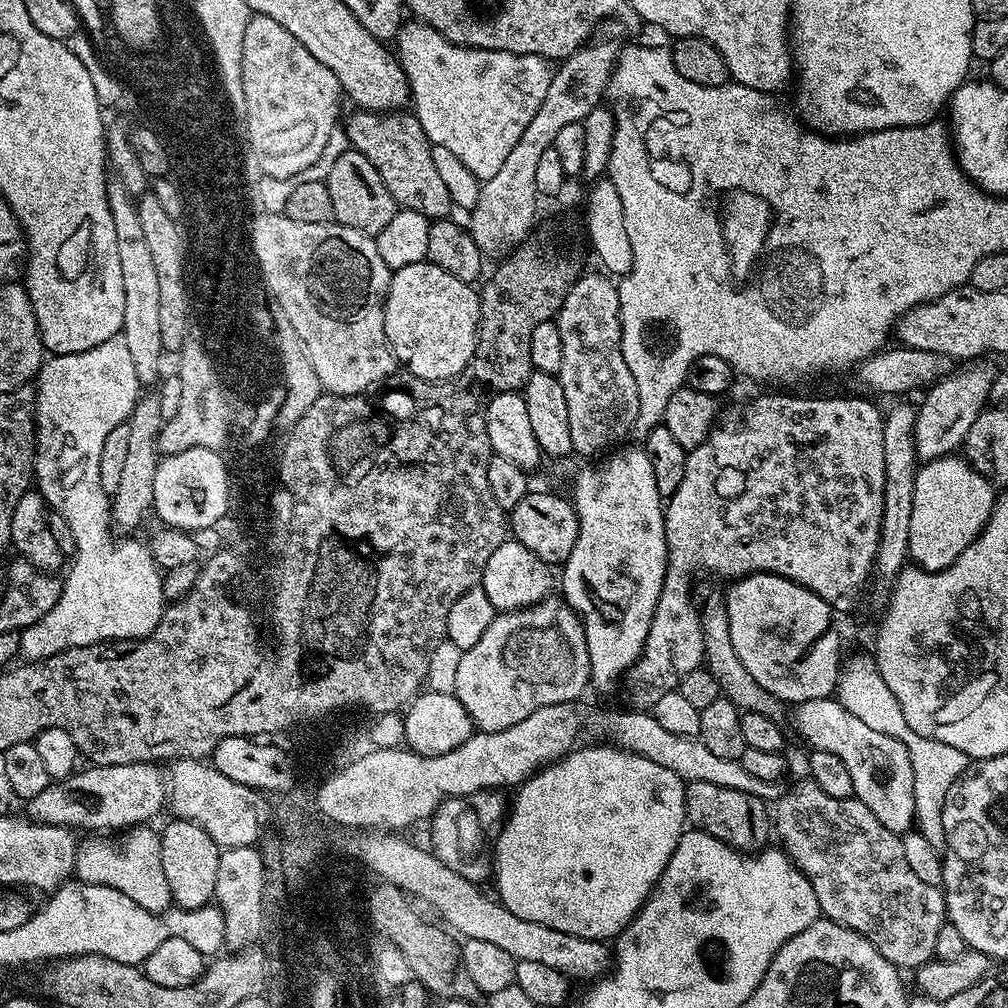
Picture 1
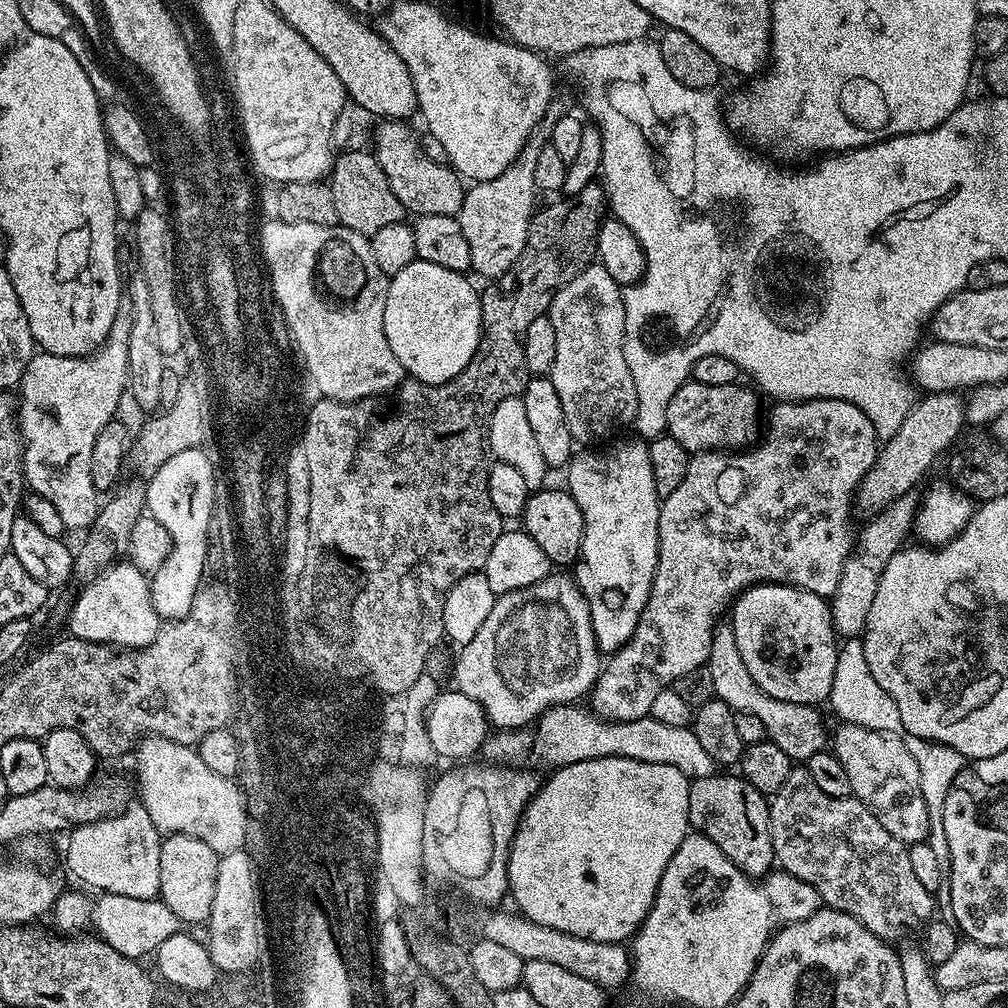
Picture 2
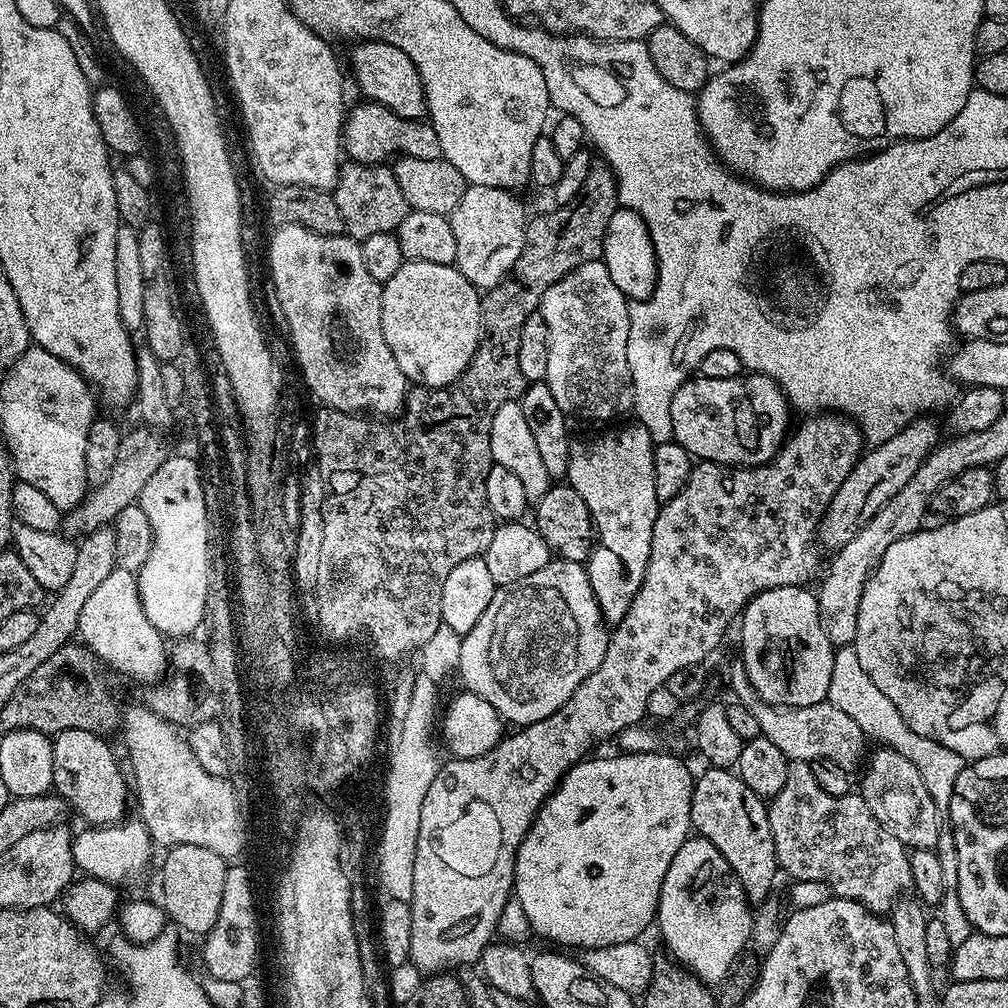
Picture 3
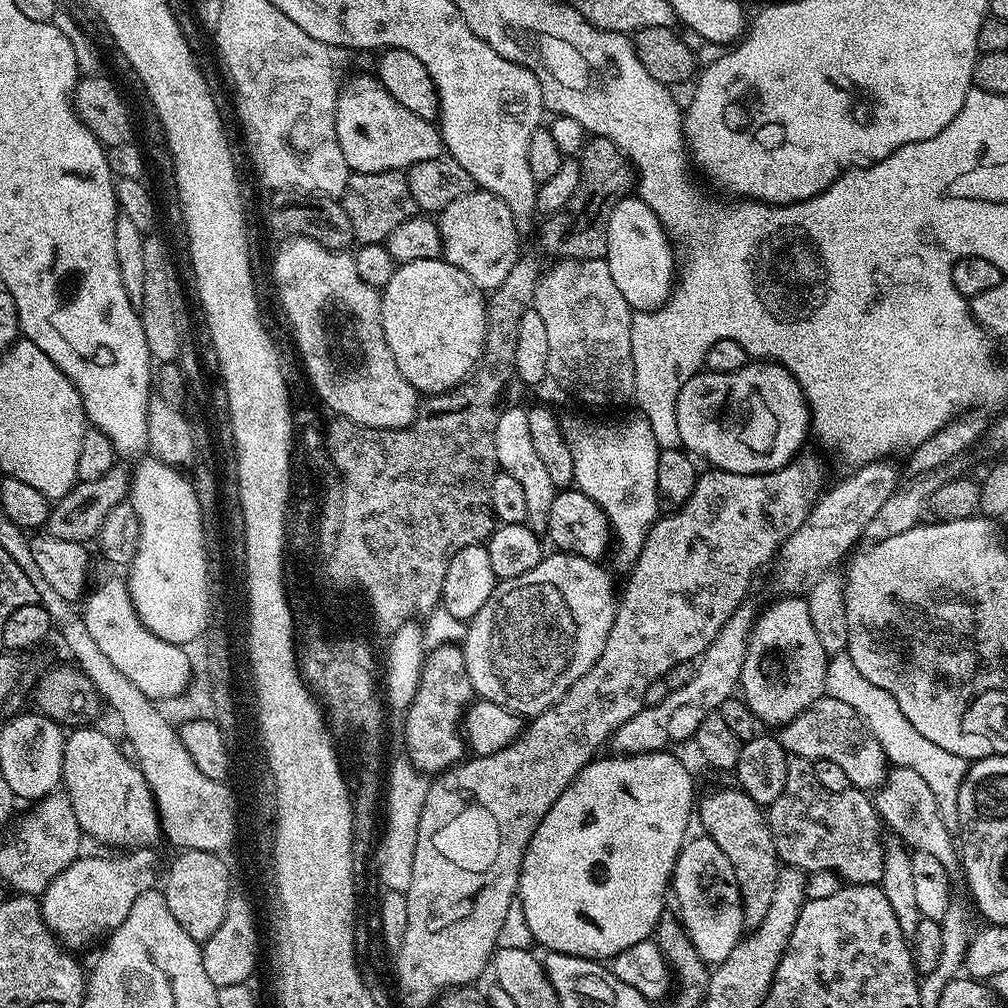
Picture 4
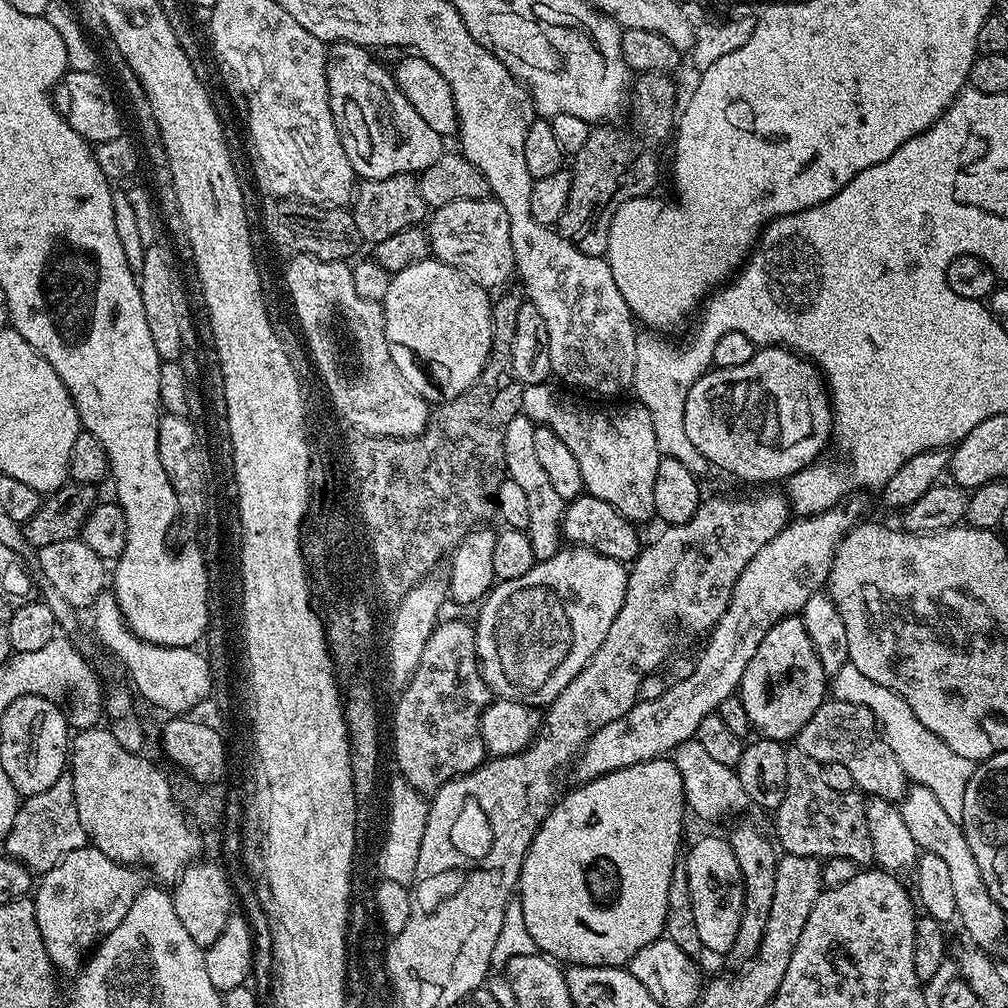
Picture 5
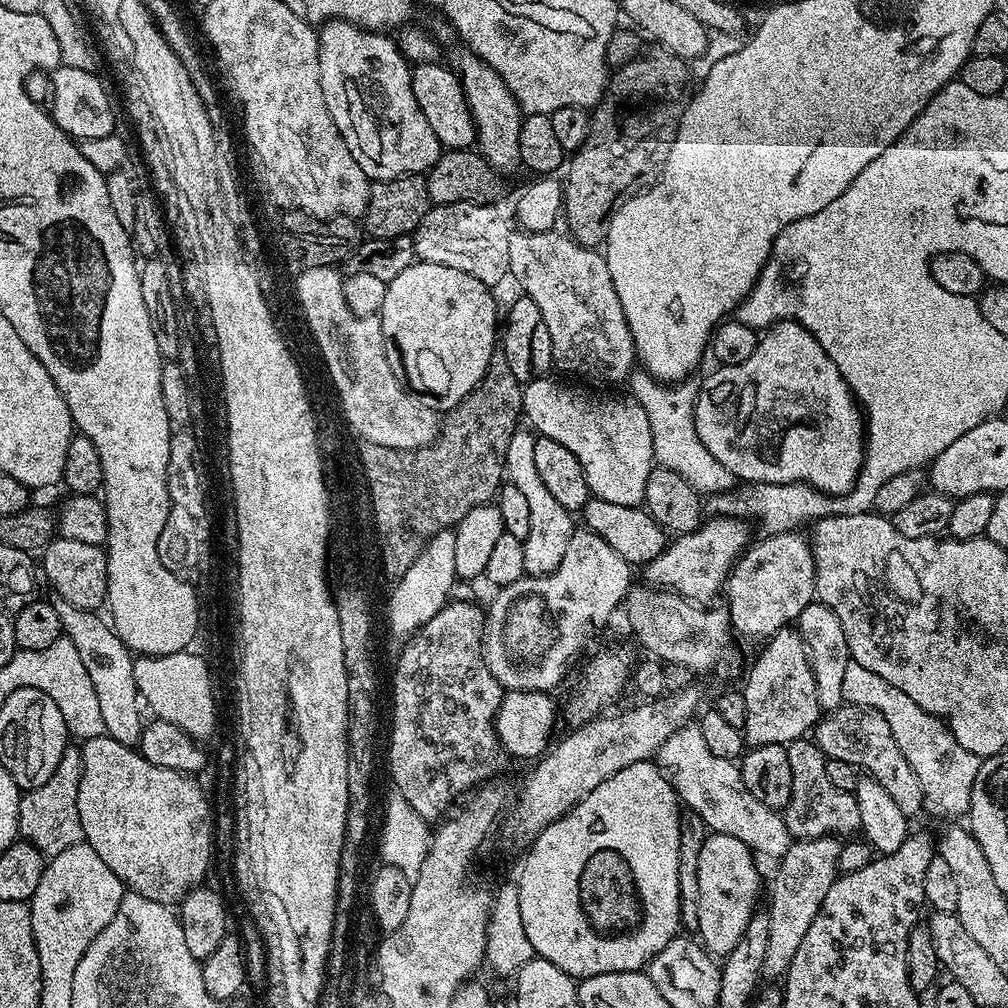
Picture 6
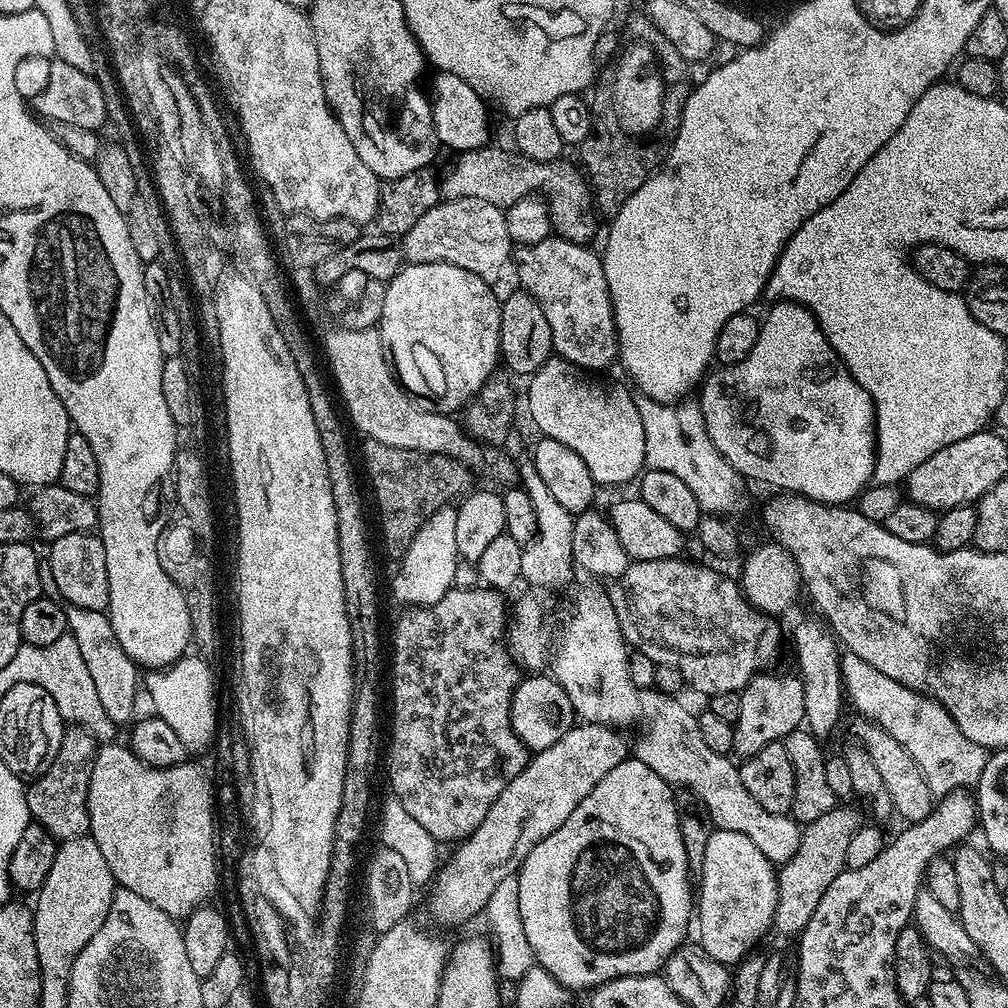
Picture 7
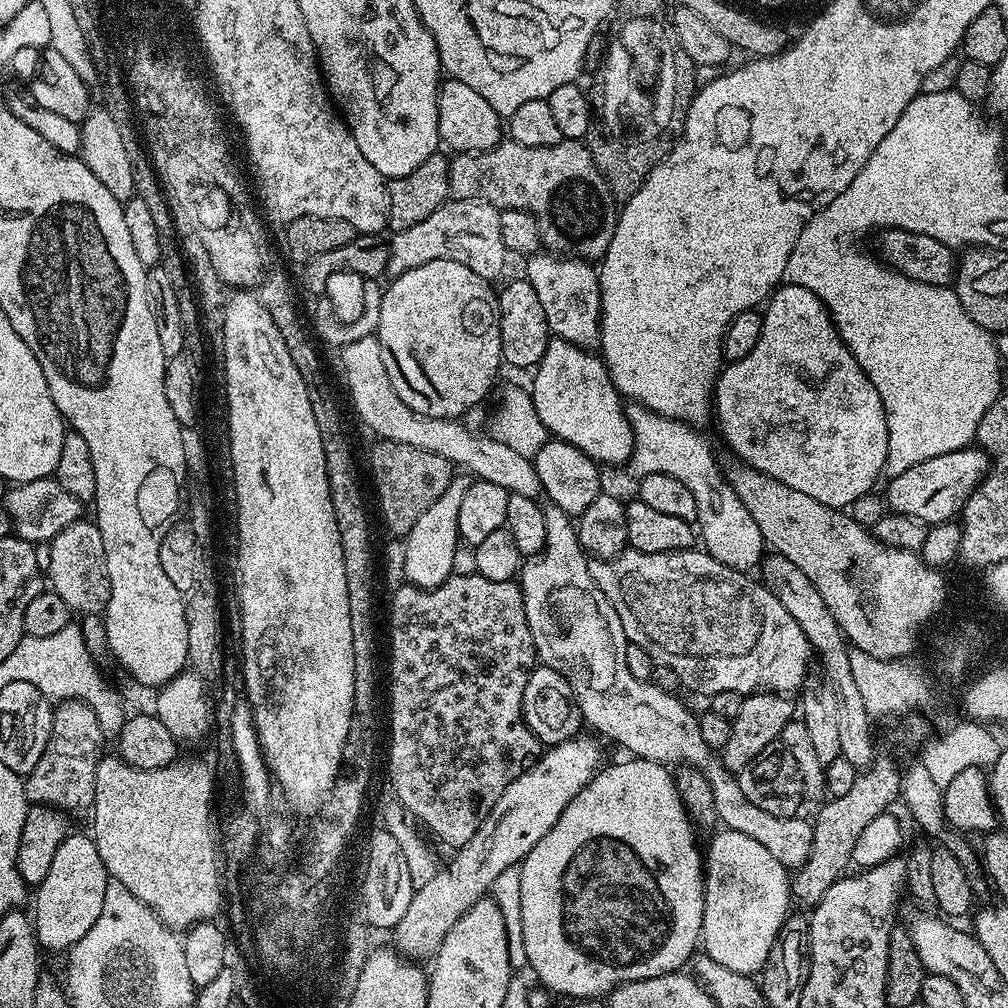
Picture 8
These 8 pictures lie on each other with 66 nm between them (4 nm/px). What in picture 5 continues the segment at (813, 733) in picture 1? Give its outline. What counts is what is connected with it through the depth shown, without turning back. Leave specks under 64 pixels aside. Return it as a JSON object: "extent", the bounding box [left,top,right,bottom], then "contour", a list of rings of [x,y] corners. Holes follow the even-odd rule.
{"extent":[898,784,1006,950],"contour":[[[912,784],[898,807],[917,849],[938,854],[938,858],[946,862],[954,885],[954,899],[958,901],[958,924],[964,927],[965,934],[972,939],[969,941],[975,947],[992,950],[1004,936],[1006,913],[1000,909],[998,902],[994,902],[986,882],[982,882],[982,870],[978,870],[978,862],[974,862],[974,854],[970,850],[970,842],[966,842],[963,828],[957,820],[950,818],[950,814],[946,814],[946,810],[942,810],[938,798],[934,798],[934,794],[930,794],[930,790],[921,784]]]}

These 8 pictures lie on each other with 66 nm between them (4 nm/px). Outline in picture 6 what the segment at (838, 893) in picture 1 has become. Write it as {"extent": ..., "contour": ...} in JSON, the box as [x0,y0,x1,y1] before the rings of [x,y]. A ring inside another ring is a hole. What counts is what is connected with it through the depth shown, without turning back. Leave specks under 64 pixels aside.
{"extent":[782,739,860,841],"contour":[[[811,739],[790,742],[790,802],[782,810],[786,830],[793,841],[813,840],[823,836],[852,838],[860,832],[858,802],[855,795],[838,790],[826,775],[826,757]]]}

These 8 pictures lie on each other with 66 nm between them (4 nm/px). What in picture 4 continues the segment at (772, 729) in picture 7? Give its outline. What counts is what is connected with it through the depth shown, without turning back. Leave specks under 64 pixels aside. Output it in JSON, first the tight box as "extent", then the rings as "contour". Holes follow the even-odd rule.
{"extent":[739,594,829,725],"contour":[[[796,594],[776,598],[768,609],[757,615],[748,640],[746,662],[742,666],[739,691],[742,699],[754,710],[761,725],[789,724],[814,702],[825,695],[829,657],[810,622],[807,599]]]}

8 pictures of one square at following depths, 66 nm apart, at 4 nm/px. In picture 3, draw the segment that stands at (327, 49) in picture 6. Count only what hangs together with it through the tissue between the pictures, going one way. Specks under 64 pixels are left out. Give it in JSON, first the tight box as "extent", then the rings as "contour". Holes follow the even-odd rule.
{"extent":[342,102,442,164],"contour":[[[360,102],[356,109],[347,113],[342,133],[342,148],[348,152],[358,164],[382,164],[393,158],[409,156],[410,158],[426,158],[438,160],[442,157],[442,146],[438,142],[438,134],[431,123],[419,120],[407,120],[383,108],[380,104]]]}

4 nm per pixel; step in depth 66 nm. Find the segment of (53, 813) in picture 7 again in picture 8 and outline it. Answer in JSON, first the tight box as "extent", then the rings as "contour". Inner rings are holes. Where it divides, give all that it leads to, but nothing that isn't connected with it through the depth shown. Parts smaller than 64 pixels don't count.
{"extent":[23,700,106,814],"contour":[[[61,700],[52,709],[52,737],[38,766],[23,777],[29,805],[46,804],[65,814],[87,813],[96,797],[96,771],[106,755],[106,737],[94,710],[84,700]]]}

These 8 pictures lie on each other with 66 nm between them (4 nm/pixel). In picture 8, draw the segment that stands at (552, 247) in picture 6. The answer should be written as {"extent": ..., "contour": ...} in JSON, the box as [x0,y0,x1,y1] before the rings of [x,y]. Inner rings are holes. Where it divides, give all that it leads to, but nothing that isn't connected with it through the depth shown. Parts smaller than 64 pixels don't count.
{"extent":[526,254,602,349],"contour":[[[555,254],[529,256],[526,264],[526,278],[542,301],[549,333],[579,348],[599,349],[602,310],[599,271],[587,260],[574,260],[571,256]]]}

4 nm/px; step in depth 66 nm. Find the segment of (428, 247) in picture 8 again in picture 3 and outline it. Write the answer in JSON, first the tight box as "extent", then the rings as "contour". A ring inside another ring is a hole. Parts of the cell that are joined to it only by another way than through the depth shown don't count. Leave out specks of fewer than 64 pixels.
{"extent":[450,184,526,290],"contour":[[[473,184],[466,194],[462,194],[462,202],[458,202],[450,213],[458,246],[454,267],[477,290],[487,290],[502,282],[514,262],[518,262],[518,254],[522,254],[526,215],[516,196],[519,195],[507,188]]]}

